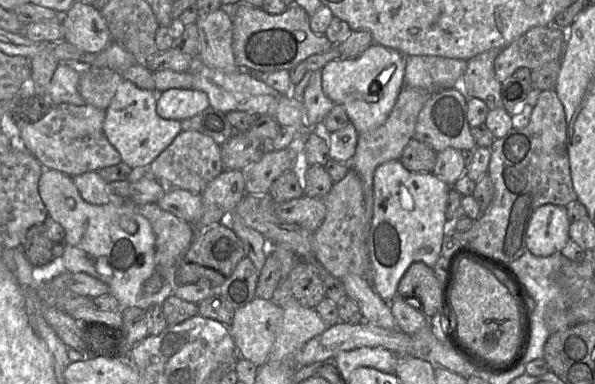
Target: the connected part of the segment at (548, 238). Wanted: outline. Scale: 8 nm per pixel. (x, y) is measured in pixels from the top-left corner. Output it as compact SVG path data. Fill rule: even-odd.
M544 204L532 214L526 235L526 247L535 256L561 252L570 239L570 221L565 206Z

